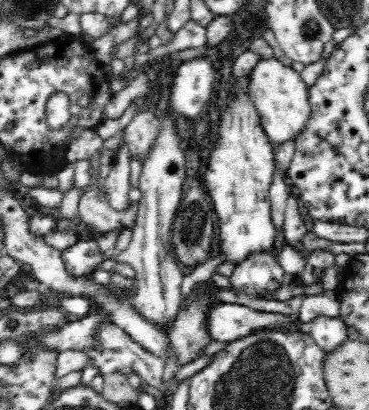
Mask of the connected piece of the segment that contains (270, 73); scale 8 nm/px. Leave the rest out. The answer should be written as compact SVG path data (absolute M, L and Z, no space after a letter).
M258 59L248 74L248 87L244 89L248 103L256 110L260 118L260 126L273 145L297 137L308 121L310 104L308 103L308 87L300 77L300 72L292 66L283 65L278 59Z

